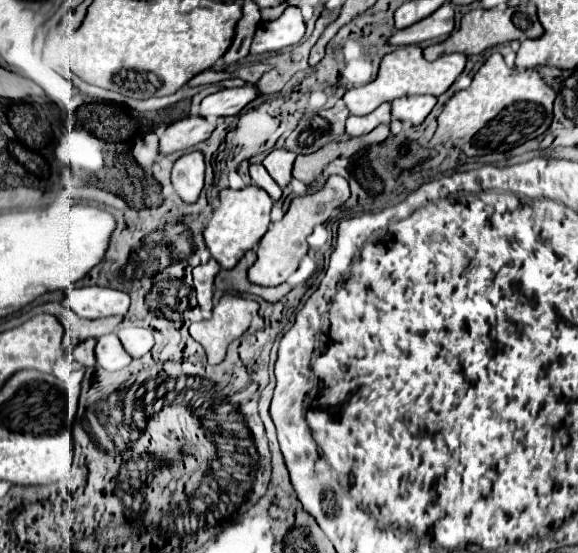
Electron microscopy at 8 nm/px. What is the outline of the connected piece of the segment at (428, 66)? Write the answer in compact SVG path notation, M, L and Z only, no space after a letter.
M401 46L381 60L379 74L373 82L347 90L343 96L343 102L351 110L351 114L361 116L361 114L373 112L383 102L393 102L395 98L401 98L401 96L413 96L413 94L439 96L455 82L455 78L463 72L463 68L465 68L465 56L463 54L443 54L439 60L427 62L423 58L419 46Z

